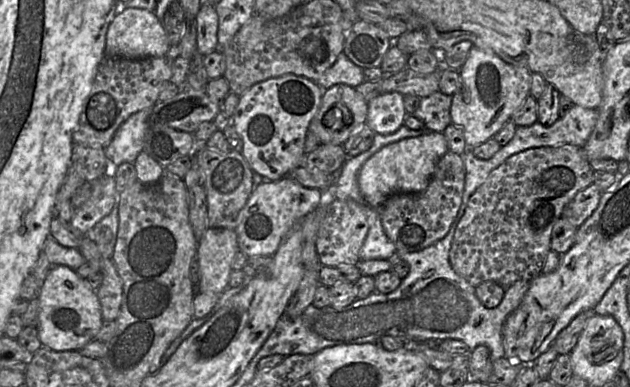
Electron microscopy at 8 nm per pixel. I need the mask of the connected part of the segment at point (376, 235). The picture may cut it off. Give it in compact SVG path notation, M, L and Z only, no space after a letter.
M368 207L369 231L360 250L361 260L387 259L396 251L395 244L387 237L378 209Z

